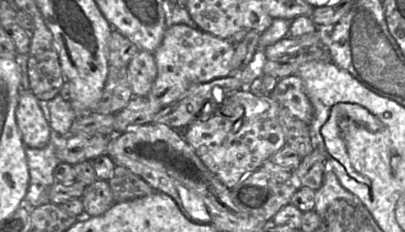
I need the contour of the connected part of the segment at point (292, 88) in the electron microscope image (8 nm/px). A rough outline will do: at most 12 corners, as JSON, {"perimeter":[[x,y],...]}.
{"perimeter":[[278,79],[272,95],[309,125],[313,106],[302,79]]}

